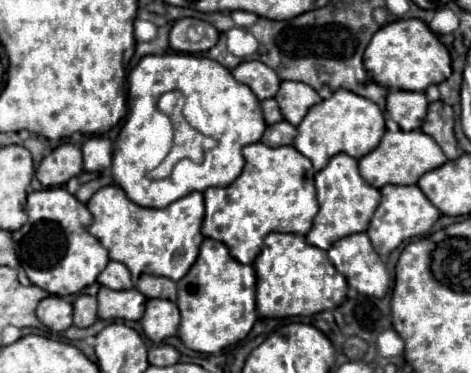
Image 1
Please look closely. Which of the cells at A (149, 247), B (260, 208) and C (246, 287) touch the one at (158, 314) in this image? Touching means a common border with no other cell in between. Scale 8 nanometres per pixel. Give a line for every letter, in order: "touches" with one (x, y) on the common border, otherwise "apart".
A: apart
B: apart
C: touches (180, 316)

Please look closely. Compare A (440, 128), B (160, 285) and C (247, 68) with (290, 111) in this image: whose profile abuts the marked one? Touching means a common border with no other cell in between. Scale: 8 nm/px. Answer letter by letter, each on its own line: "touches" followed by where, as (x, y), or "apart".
A: apart
B: apart
C: touches (278, 90)

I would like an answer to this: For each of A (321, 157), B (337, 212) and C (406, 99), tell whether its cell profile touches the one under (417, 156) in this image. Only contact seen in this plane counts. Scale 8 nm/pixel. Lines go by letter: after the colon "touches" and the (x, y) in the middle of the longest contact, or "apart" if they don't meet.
A: touches (373, 148)
B: touches (364, 179)
C: touches (409, 130)

